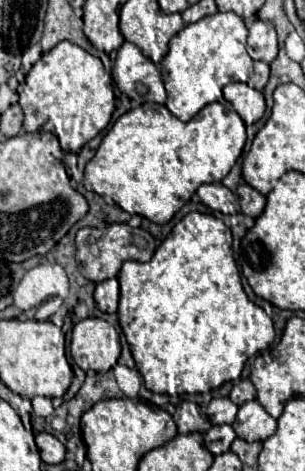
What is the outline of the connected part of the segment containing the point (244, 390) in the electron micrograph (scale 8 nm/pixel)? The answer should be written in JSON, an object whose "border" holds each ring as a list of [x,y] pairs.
{"border":[[[241,379],[241,381],[233,387],[233,391],[229,393],[229,399],[231,399],[235,405],[243,405],[245,401],[255,399],[255,387],[253,387],[253,383],[251,383],[249,379]]]}

